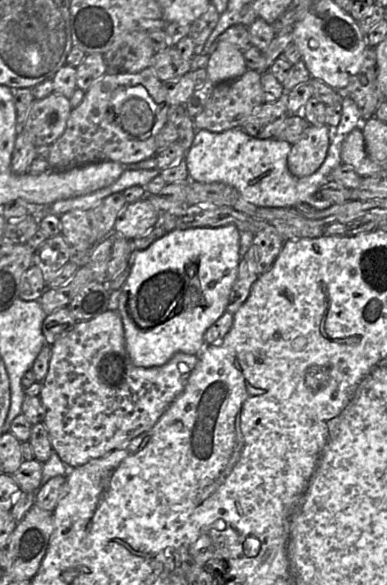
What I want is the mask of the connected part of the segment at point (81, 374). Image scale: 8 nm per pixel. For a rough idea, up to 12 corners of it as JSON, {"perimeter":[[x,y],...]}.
{"perimeter":[[117,310],[52,345],[39,395],[70,468],[150,430],[199,355],[138,367]]}

